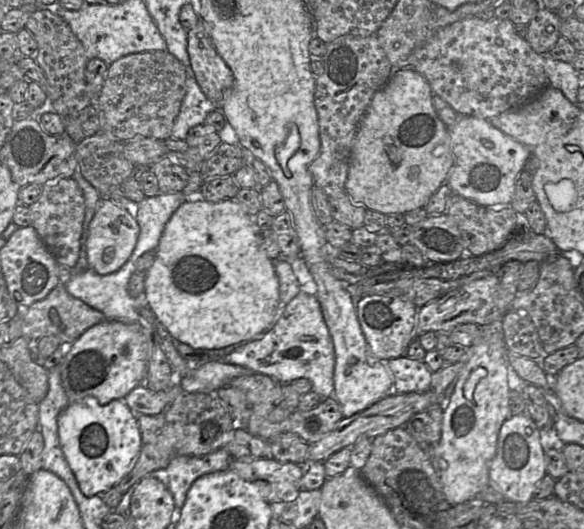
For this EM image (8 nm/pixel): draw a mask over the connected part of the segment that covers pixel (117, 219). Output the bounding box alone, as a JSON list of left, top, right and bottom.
[85,198,139,275]

